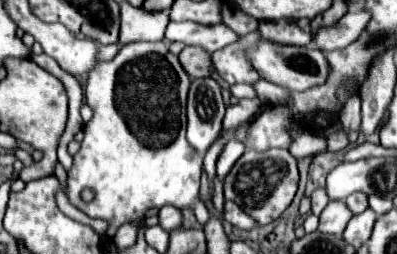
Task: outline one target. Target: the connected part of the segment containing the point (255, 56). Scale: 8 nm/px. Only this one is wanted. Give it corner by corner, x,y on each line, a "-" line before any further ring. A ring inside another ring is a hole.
258,38
258,42
246,50
246,58
264,80
288,90
300,90
300,92
308,90
312,86
324,84
328,76
328,62
324,58
324,52
310,50
306,46
288,46
288,44
270,42
266,38

